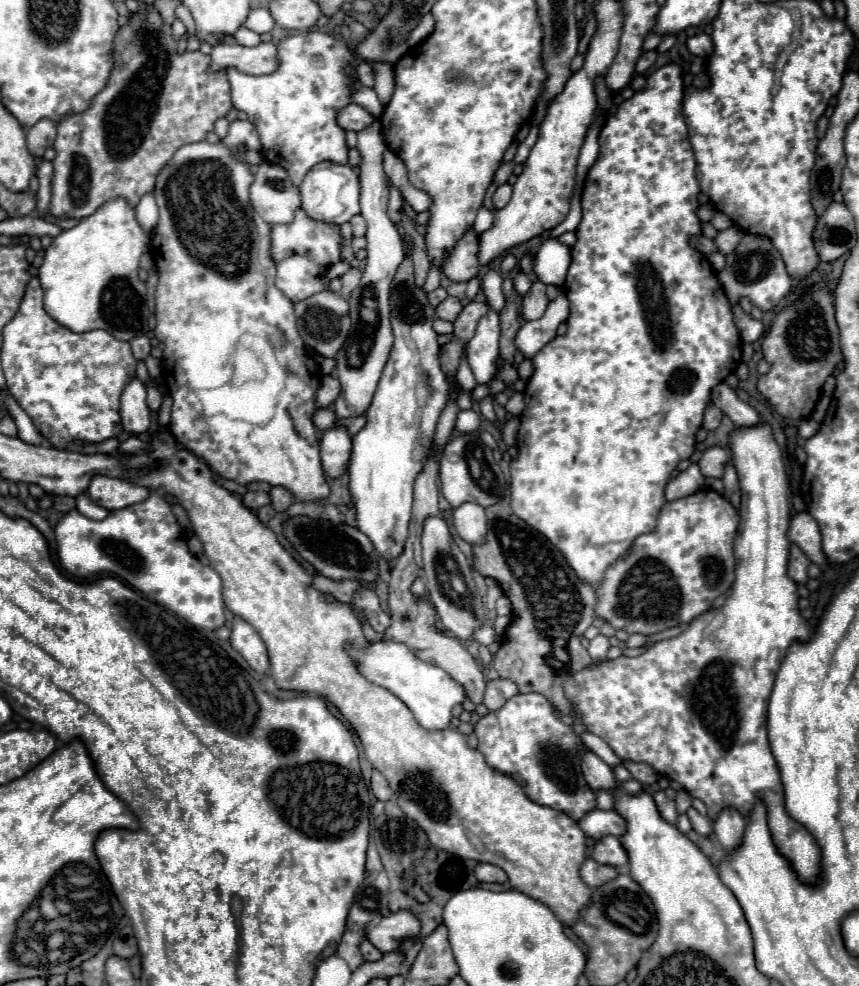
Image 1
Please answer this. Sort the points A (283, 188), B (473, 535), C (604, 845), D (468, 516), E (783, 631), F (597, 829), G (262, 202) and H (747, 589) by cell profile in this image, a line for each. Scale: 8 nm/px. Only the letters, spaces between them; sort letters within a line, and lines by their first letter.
A G
B D
C
E H
F

